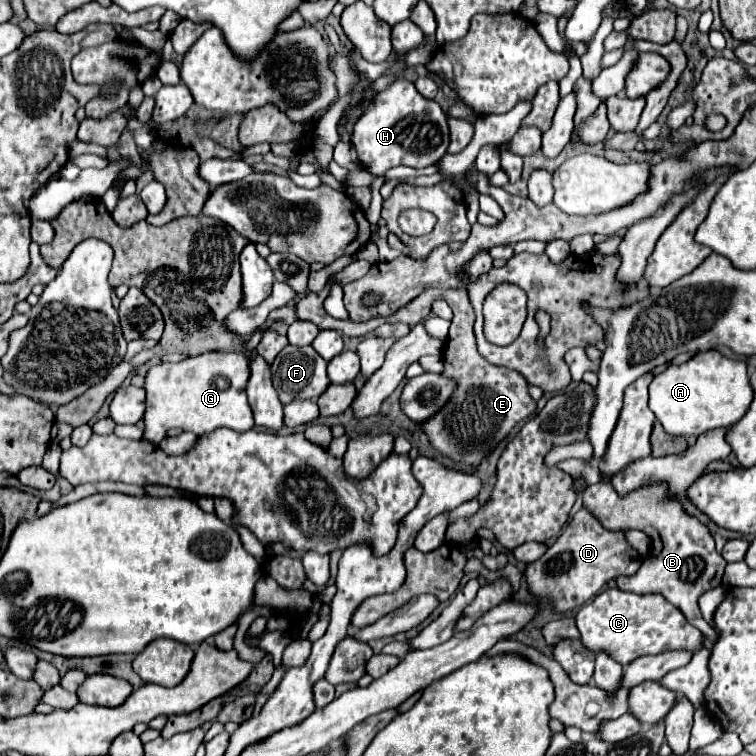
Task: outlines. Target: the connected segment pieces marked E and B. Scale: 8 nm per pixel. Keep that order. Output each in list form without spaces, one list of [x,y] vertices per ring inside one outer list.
[[[463,285],[457,289],[429,289],[425,299],[443,299],[453,309],[449,337],[443,349],[443,375],[453,379],[457,387],[445,407],[425,419],[425,423],[419,423],[419,427],[443,457],[477,469],[481,461],[511,433],[511,429],[535,411],[537,405],[529,395],[527,381],[517,371],[491,365],[479,355],[473,335],[475,315]]]
[[[611,483],[589,485],[583,491],[583,507],[589,509],[609,531],[636,529],[647,533],[653,541],[651,557],[641,563],[635,575],[619,577],[617,587],[631,593],[661,593],[669,603],[681,609],[693,627],[697,627],[709,641],[715,643],[717,633],[703,619],[697,601],[705,591],[721,585],[727,561],[715,551],[715,541],[709,529],[695,517],[689,517],[675,499],[667,499],[665,485],[649,485],[625,497],[619,497]]]

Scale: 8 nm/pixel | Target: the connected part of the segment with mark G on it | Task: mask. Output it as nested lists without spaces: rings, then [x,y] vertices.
[[[205,353],[205,355],[197,355],[197,357],[189,357],[185,361],[179,363],[159,363],[153,365],[147,375],[145,375],[145,415],[143,415],[143,423],[145,423],[145,431],[143,431],[143,439],[159,445],[159,441],[167,435],[169,429],[181,429],[181,431],[191,431],[197,437],[209,435],[219,427],[227,427],[233,431],[249,431],[255,423],[253,423],[253,413],[251,407],[247,403],[247,395],[245,395],[245,383],[249,379],[249,361],[243,353]]]

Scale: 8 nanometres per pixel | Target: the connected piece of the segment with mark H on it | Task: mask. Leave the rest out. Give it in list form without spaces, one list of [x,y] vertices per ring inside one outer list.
[[[397,79],[393,85],[389,85],[373,99],[373,105],[357,121],[351,143],[357,149],[363,167],[376,176],[371,183],[373,187],[371,207],[365,211],[365,215],[371,224],[378,225],[383,203],[379,190],[385,182],[385,171],[397,165],[427,167],[441,159],[441,155],[445,155],[449,147],[447,115],[433,99],[425,99],[423,95],[419,95],[411,81]]]

